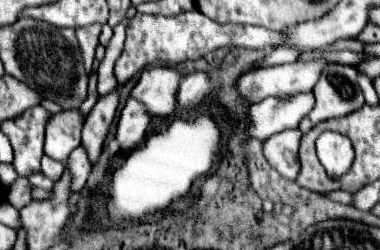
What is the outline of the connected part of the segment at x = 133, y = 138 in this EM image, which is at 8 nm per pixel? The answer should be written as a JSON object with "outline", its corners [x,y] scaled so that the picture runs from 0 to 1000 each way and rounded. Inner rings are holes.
{"outline":[[[342,388],[337,412],[332,412],[332,428],[321,436],[311,524],[305,524],[305,556],[321,572],[321,588],[353,596],[384,548],[384,516],[389,516],[389,500],[395,500],[400,476],[389,476],[389,484],[374,492],[374,420],[379,412],[368,412],[363,396]],[[374,508],[384,508],[379,532],[374,532]]]}

